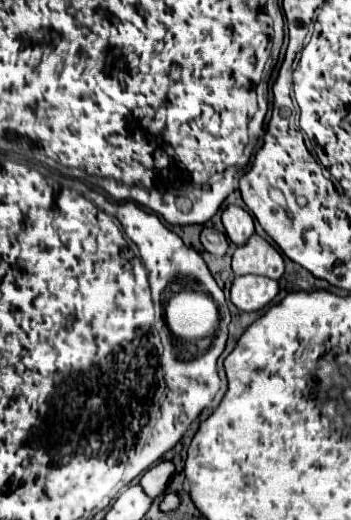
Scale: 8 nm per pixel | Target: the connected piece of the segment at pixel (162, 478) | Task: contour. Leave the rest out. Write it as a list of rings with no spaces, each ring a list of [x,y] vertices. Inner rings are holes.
[[[160,461],[156,465],[152,465],[144,477],[140,479],[140,485],[144,487],[144,491],[150,495],[150,497],[158,497],[158,495],[164,495],[164,491],[168,489],[168,483],[174,475],[174,463],[172,461]]]

